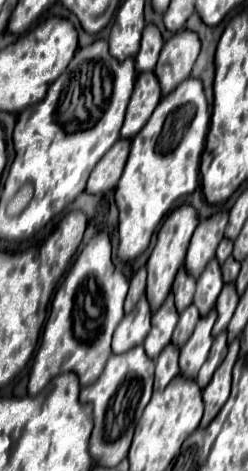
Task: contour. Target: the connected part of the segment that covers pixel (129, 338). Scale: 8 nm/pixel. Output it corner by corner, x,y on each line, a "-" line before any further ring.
142,296
142,300
138,300
134,312
126,314
122,318
122,322
118,324
118,328
114,330
112,352
122,354
122,352
130,350
132,346
142,344
146,334
150,332
150,316
152,316
150,306
146,302
146,296

